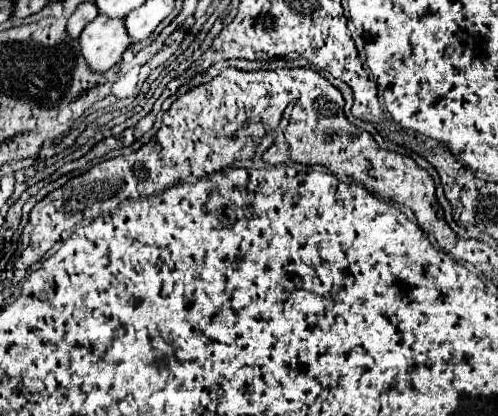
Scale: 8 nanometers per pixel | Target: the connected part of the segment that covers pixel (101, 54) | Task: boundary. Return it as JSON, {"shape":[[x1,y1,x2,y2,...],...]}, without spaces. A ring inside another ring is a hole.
{"shape":[[98,16,80,34,80,54,92,72,110,70,128,46,124,20]]}

